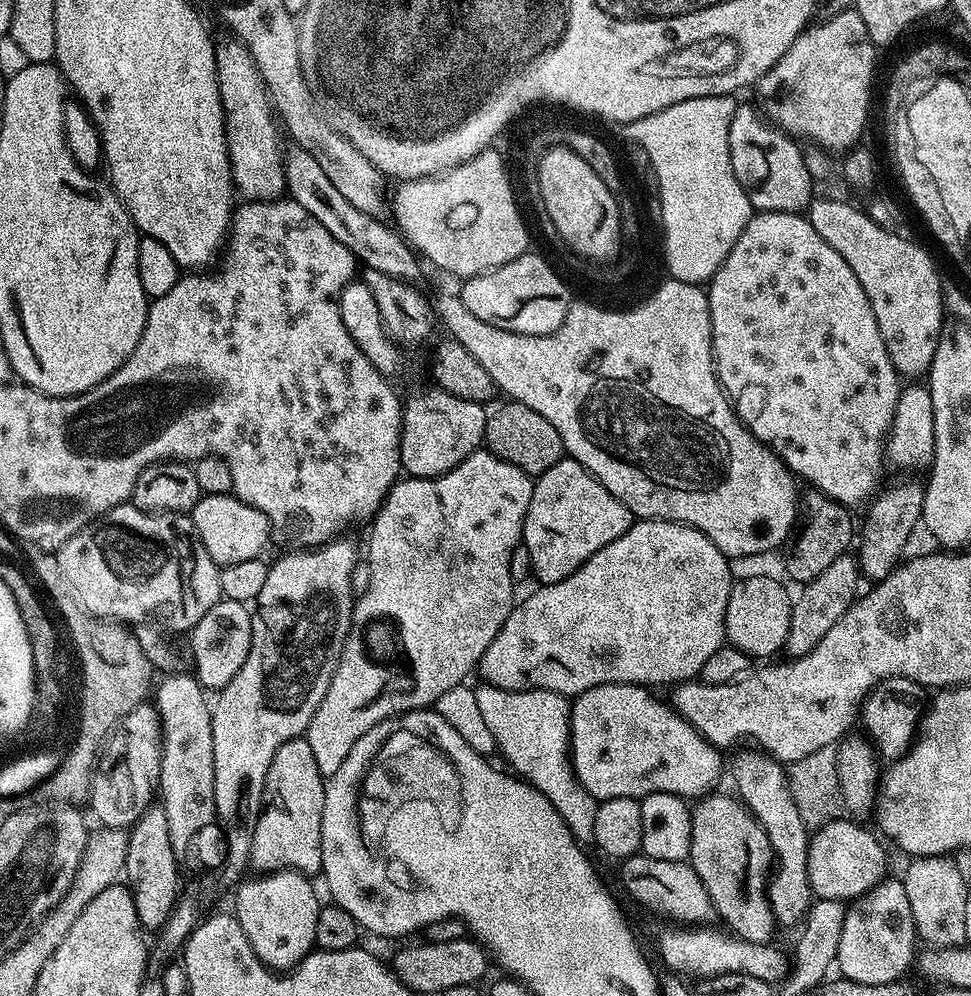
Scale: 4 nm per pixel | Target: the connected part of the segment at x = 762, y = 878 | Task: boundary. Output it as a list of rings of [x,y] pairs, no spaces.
[[[712,795],[697,799],[692,808],[692,841],[688,860],[698,878],[702,878],[702,886],[706,886],[709,905],[729,924],[727,927],[741,940],[767,944],[773,939],[774,925],[774,913],[766,891],[774,868],[770,838],[756,817],[731,795]]]

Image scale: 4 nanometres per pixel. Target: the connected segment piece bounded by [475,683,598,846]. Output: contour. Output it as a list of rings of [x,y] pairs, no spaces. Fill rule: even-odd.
[[[485,683],[483,687],[475,689],[478,707],[496,739],[499,755],[508,759],[507,767],[553,804],[581,845],[591,845],[598,801],[581,786],[572,769],[568,735],[569,701],[557,692],[543,692],[540,688],[531,688],[528,692],[508,692],[490,683]]]

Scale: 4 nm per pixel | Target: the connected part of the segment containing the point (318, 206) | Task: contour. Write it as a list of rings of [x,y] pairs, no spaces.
[[[304,149],[294,150],[287,155],[284,167],[285,189],[289,197],[321,222],[322,226],[330,231],[331,236],[350,249],[352,255],[365,267],[390,274],[390,278],[416,282],[420,276],[421,261],[399,231],[390,226],[389,229],[379,221],[379,217],[370,216],[358,210],[356,206],[351,206],[350,202],[335,189],[330,178],[326,177],[322,166],[314,164],[314,160],[309,158]]]

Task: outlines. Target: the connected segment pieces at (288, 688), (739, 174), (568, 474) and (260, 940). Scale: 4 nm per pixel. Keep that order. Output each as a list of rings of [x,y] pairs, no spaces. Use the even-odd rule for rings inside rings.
[[[316,546],[311,550],[288,550],[288,553],[285,554],[281,560],[272,560],[268,573],[266,574],[266,586],[262,586],[262,594],[258,594],[254,601],[254,615],[252,618],[252,645],[250,646],[250,650],[248,651],[248,657],[246,658],[246,662],[242,665],[242,667],[238,670],[238,674],[234,674],[234,678],[230,678],[230,682],[225,688],[219,689],[218,695],[220,696],[214,703],[211,705],[212,709],[212,733],[214,734],[214,802],[216,803],[216,820],[218,824],[221,824],[224,827],[226,844],[240,844],[240,840],[248,840],[248,832],[254,832],[254,826],[258,822],[258,818],[260,817],[260,809],[262,807],[262,801],[264,798],[264,783],[266,782],[266,774],[270,770],[270,762],[274,758],[274,754],[278,750],[278,746],[282,746],[286,742],[290,742],[291,740],[303,737],[305,733],[308,731],[308,723],[310,722],[310,718],[314,714],[314,710],[318,710],[318,706],[322,702],[322,698],[326,694],[326,690],[330,686],[330,682],[334,678],[334,670],[338,666],[338,662],[340,661],[340,655],[342,654],[342,650],[344,649],[344,643],[346,642],[346,638],[348,637],[348,632],[352,629],[352,605],[354,603],[354,592],[352,596],[352,580],[348,577],[348,571],[352,568],[352,552],[348,548],[328,548],[332,546]]]
[[[741,103],[732,115],[728,141],[734,178],[738,178],[742,190],[746,190],[753,209],[761,212],[800,212],[807,209],[814,196],[814,177],[806,170],[801,145],[796,145],[799,143],[783,128],[757,112],[750,105]]]
[[[565,458],[535,477],[530,506],[524,519],[523,547],[530,550],[532,576],[540,584],[562,582],[602,546],[614,542],[632,527],[634,517],[610,490],[606,490],[578,461]]]
[[[272,870],[267,874],[256,874],[253,880],[245,879],[235,889],[236,921],[242,926],[250,946],[258,959],[273,970],[291,970],[313,951],[316,943],[316,927],[318,926],[318,910],[322,903],[321,897],[316,897],[307,875],[295,870]]]

